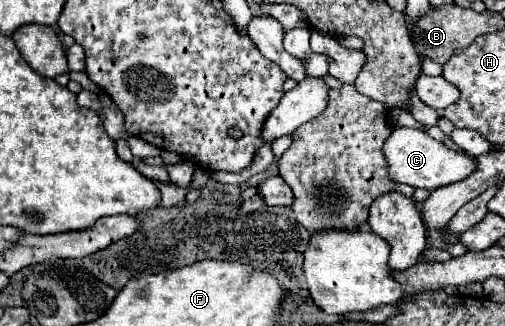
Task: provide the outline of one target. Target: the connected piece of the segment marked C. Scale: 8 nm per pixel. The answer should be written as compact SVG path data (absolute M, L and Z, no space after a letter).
M394 127L390 137L382 145L382 153L388 163L388 173L394 181L406 183L412 187L422 187L434 191L438 187L462 181L474 171L474 163L468 155L460 155L446 147L444 143L432 139L422 129L408 129L408 127Z

